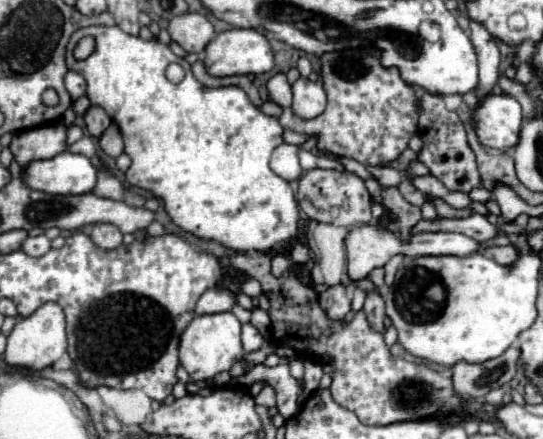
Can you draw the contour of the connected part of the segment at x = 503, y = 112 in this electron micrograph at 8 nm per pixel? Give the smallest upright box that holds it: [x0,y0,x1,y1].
[476,95,522,151]

